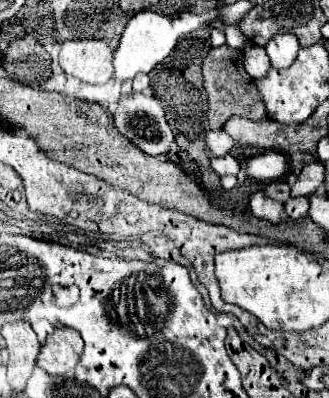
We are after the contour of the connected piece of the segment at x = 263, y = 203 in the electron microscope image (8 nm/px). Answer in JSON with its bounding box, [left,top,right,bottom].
[250,191,286,223]

